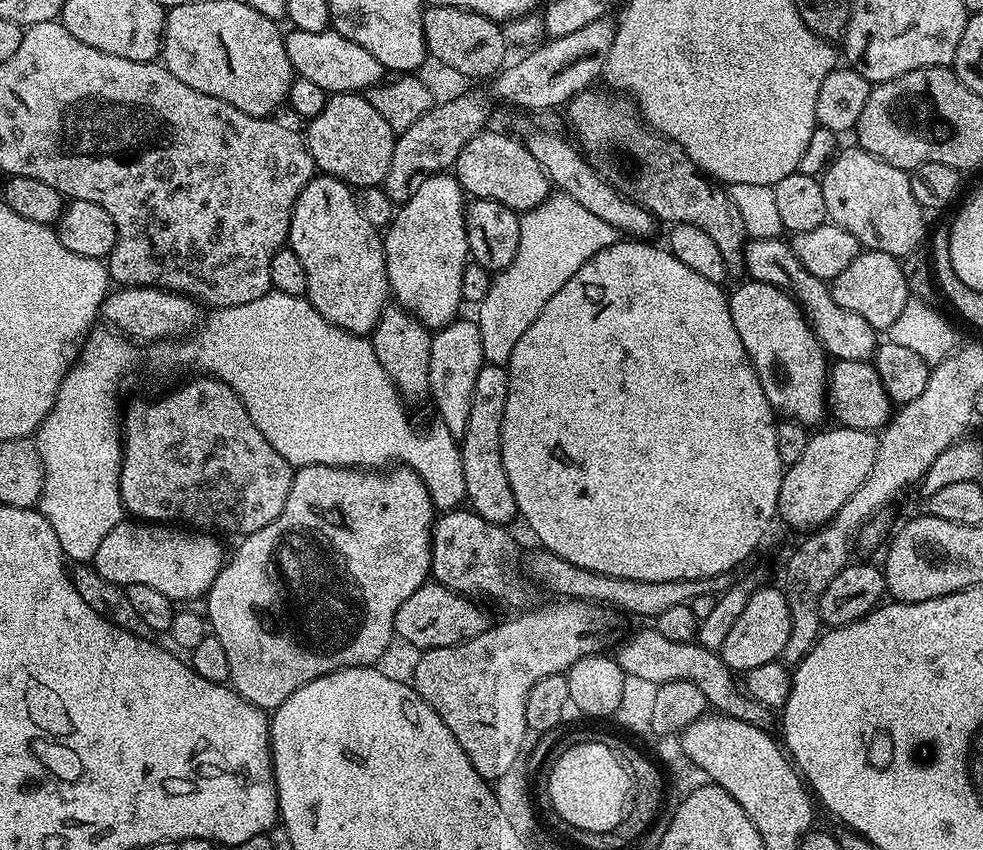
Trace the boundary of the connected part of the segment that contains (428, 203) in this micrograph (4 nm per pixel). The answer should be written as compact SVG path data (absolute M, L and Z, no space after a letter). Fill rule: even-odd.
M437 172L426 178L409 200L395 209L391 224L383 233L384 257L390 296L399 307L405 308L411 316L416 316L429 330L444 328L457 319L459 308L462 308L462 278L464 268L470 262L468 239L466 238L466 193L456 181L455 175L448 172Z

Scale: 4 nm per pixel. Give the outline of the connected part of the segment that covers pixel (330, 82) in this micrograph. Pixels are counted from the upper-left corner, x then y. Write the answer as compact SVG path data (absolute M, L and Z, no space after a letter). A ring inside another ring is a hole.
M292 30L284 36L286 58L290 58L292 70L296 76L310 78L322 90L329 94L338 92L367 93L368 89L385 79L386 70L374 54L362 50L358 42L350 42L334 30L311 32L310 30Z

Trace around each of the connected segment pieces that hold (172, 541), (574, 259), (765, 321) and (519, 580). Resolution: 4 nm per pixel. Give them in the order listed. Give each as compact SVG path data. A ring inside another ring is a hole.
M121 522L98 546L94 567L111 584L154 586L173 602L201 599L220 572L222 555L215 538L204 530L185 530L164 522Z
M563 194L549 195L547 200L520 216L518 230L518 254L514 262L493 275L490 282L490 294L482 298L478 314L474 319L482 334L482 354L490 364L507 365L518 338L530 330L534 318L542 314L542 306L594 258L611 244L617 243L618 233L610 222L590 214L590 210L578 206L574 198Z
M754 279L747 283L728 296L730 318L734 318L738 338L742 338L742 346L746 346L746 354L762 382L762 390L766 390L770 406L781 417L800 424L823 425L824 412L826 416L829 411L828 353L804 317L803 308L789 292Z
M448 510L432 525L432 570L431 579L477 602L493 600L512 610L525 607L528 588L524 585L522 552L514 537L503 524L486 522L486 518L471 510Z

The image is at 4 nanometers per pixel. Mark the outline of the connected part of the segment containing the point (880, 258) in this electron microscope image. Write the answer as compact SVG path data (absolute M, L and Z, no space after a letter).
M861 250L854 262L850 262L838 278L831 280L830 287L834 302L842 306L842 310L854 310L854 314L866 318L866 322L877 330L887 330L910 299L901 261L885 252Z

